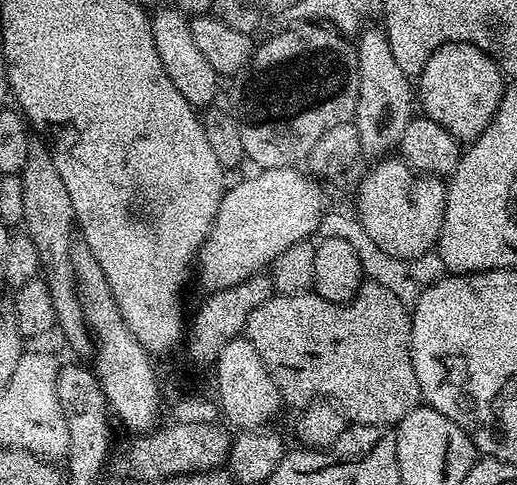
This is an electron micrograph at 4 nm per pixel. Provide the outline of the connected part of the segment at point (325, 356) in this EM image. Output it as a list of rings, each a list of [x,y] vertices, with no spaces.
[[[371,281],[361,283],[360,292],[349,303],[331,303],[315,293],[306,295],[273,294],[272,298],[267,299],[248,314],[246,338],[258,349],[258,357],[262,357],[266,369],[272,374],[273,381],[278,385],[281,400],[287,406],[289,403],[290,406],[296,407],[295,409],[303,409],[308,404],[317,401],[335,401],[349,420],[355,421],[357,424],[365,423],[371,427],[398,425],[415,407],[421,406],[420,386],[412,364],[412,316],[409,308],[404,307],[402,301],[398,301],[398,297],[394,297],[394,293],[390,293],[390,289],[382,289],[382,285],[377,283]]]

